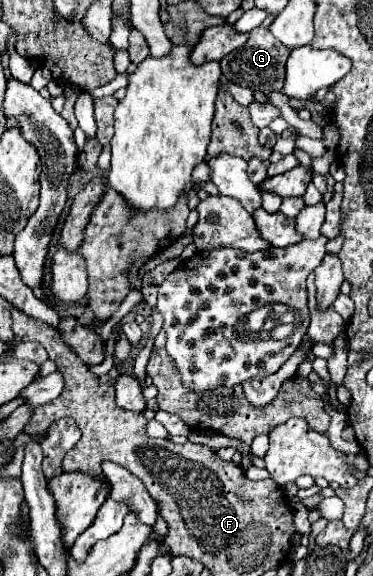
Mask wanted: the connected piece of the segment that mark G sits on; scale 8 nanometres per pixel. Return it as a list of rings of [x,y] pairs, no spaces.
[[[259,26],[255,30],[249,32],[249,40],[229,52],[223,60],[221,60],[221,70],[223,70],[223,76],[239,86],[247,86],[251,90],[257,90],[257,92],[271,92],[271,90],[281,90],[283,86],[283,80],[285,80],[285,62],[287,62],[287,56],[289,56],[289,48],[283,46],[267,28]]]

